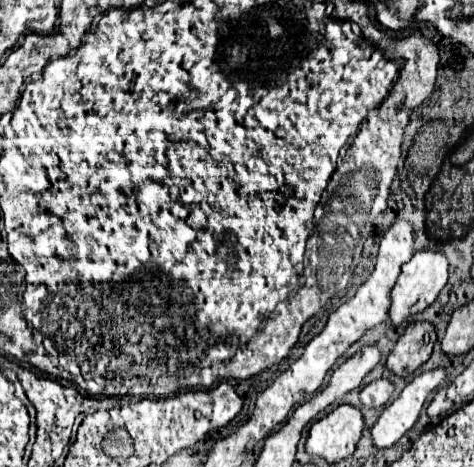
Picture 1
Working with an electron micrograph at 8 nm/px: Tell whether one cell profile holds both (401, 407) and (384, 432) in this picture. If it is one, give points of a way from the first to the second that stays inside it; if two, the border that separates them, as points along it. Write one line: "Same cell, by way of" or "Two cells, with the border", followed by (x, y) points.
Same cell, by way of (396, 420)

